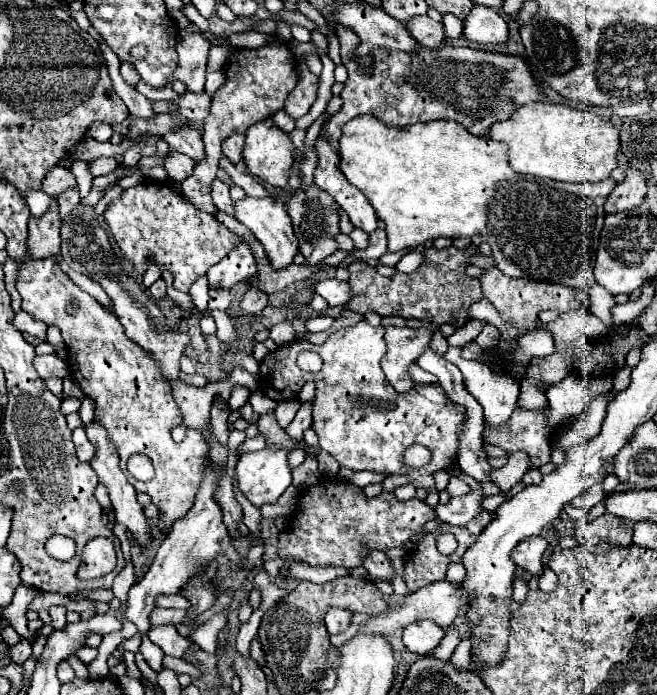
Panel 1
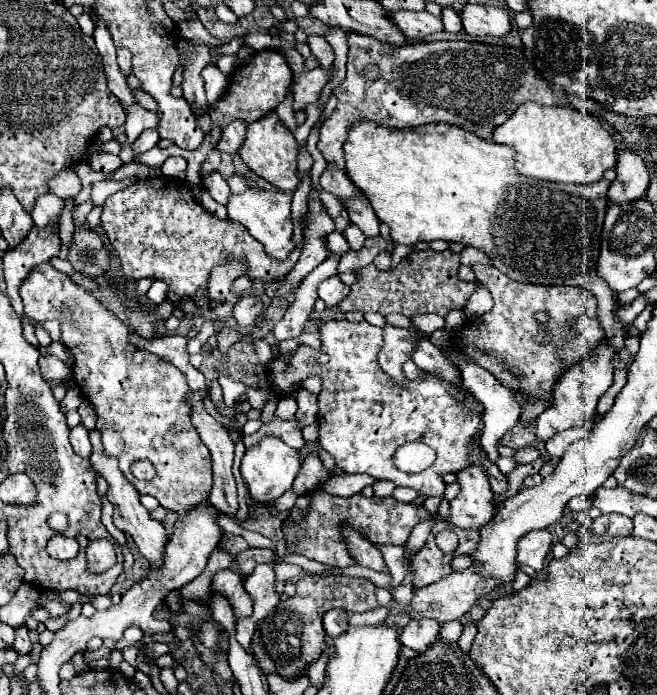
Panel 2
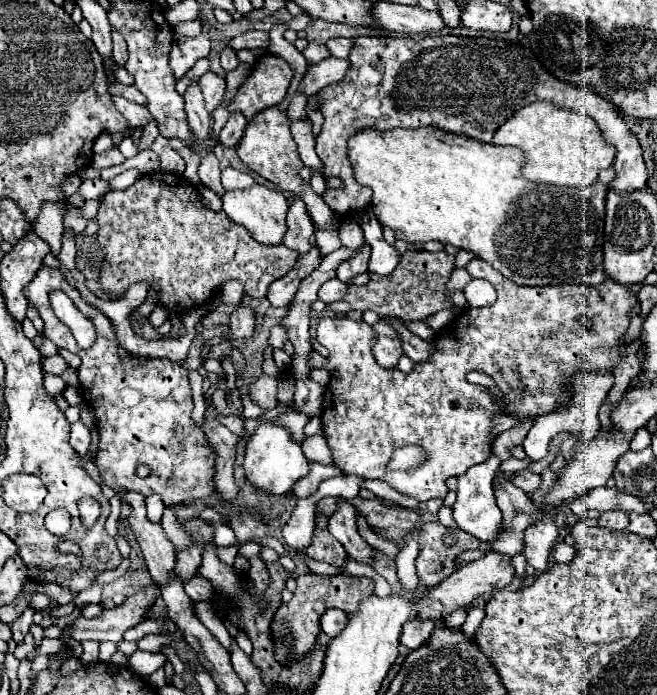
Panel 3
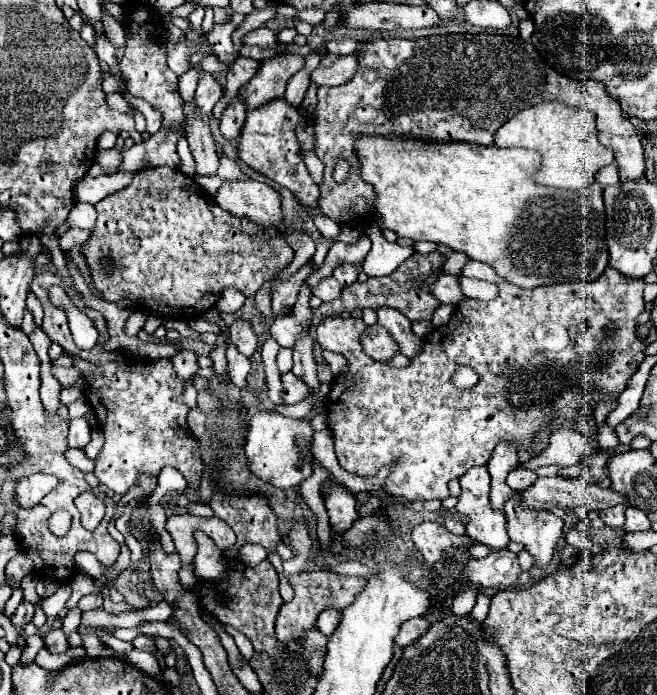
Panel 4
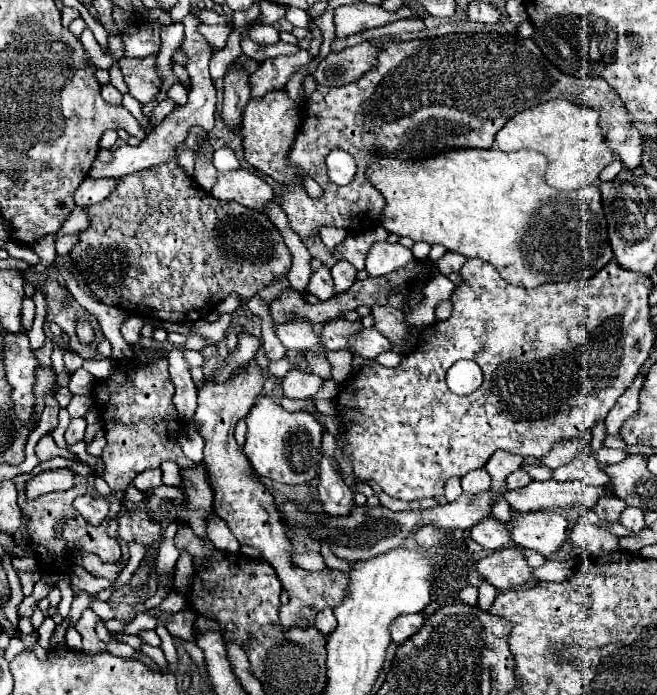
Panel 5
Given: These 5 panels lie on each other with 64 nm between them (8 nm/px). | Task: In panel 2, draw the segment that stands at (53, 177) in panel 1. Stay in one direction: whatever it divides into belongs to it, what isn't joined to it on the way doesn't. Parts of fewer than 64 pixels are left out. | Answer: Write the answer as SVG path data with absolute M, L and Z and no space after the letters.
M66 168L62 172L58 172L54 178L48 180L48 188L52 194L60 196L60 198L70 198L70 196L76 196L80 192L80 178L74 174L72 168Z

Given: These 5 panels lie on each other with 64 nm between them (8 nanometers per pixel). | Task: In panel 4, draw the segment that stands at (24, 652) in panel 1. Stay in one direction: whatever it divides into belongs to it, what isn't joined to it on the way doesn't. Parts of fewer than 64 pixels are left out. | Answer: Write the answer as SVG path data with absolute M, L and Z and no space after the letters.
M22 602L22 604L18 606L18 610L14 612L14 616L12 616L12 626L16 628L18 634L22 634L22 632L24 632L24 626L26 626L28 622L32 622L32 616L34 616L34 604Z

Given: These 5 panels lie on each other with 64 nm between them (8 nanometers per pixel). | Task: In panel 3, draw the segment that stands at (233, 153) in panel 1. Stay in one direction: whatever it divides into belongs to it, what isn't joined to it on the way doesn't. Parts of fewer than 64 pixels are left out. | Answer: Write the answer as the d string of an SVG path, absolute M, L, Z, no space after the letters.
M240 112L230 114L230 120L226 122L226 126L220 132L220 144L228 146L228 148L234 148L240 142L240 138L244 136L246 124L248 124L248 120Z

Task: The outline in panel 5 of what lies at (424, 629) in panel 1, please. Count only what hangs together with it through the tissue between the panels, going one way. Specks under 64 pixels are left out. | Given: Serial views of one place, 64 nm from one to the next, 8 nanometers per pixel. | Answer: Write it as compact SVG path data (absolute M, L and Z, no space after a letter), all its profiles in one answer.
M418 614L418 616L400 616L398 620L394 620L394 624L390 626L394 644L404 644L410 636L414 636L422 628L422 624L424 624L422 614Z

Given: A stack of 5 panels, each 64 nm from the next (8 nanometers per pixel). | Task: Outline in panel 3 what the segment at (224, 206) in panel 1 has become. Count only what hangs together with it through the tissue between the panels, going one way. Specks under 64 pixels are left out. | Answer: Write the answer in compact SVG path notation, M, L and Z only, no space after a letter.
M208 152L202 156L202 162L200 162L200 168L198 168L198 174L200 174L200 180L206 188L210 188L214 194L222 196L226 190L220 182L220 166L218 166L218 158L214 152Z

